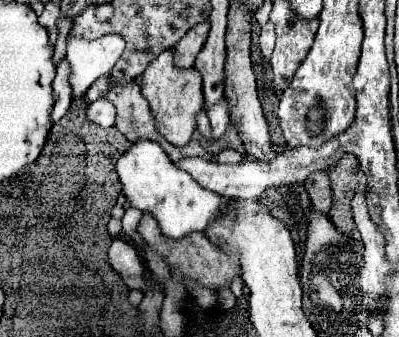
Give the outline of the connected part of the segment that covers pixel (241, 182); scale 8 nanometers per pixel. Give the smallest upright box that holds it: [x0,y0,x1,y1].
[176,140,332,200]

